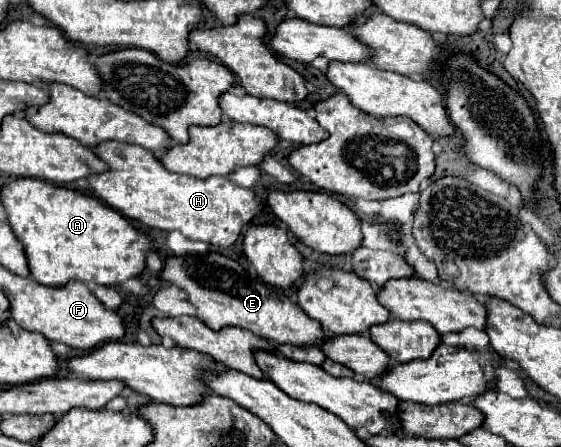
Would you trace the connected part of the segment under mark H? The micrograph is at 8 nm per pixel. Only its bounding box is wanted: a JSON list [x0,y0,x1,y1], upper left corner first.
[89,143,263,247]

